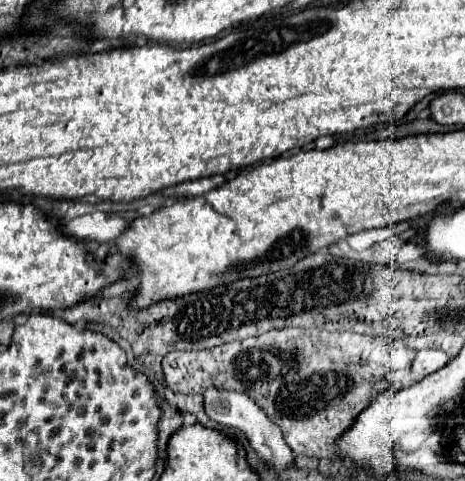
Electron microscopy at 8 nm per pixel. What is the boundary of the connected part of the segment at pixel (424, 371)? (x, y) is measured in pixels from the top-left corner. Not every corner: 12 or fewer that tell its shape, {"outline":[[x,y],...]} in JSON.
{"outline":[[421,349],[413,359],[413,379],[419,381],[443,367],[443,351]]}

